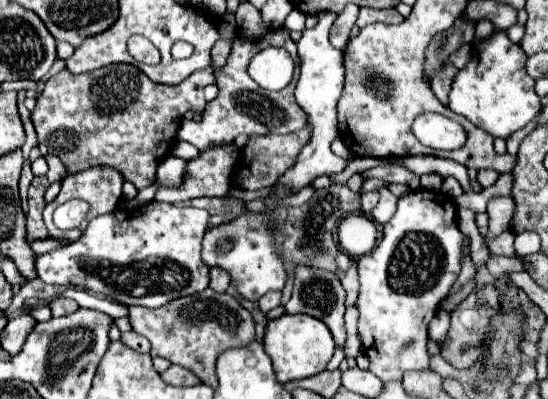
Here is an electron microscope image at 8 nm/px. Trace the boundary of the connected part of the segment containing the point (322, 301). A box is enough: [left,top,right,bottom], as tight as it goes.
[285,264,345,346]

